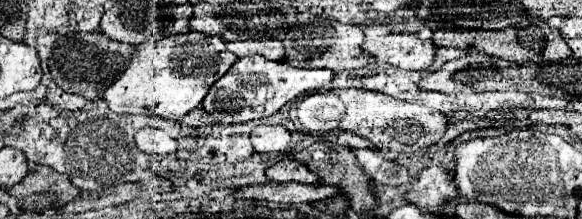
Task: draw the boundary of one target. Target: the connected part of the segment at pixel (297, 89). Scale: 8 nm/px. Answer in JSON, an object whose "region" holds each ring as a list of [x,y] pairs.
{"region":[[[258,54],[240,58],[214,86],[208,90],[202,108],[208,114],[214,114],[220,122],[226,124],[244,124],[258,118],[268,118],[276,114],[286,102],[302,98],[314,92],[324,92],[334,80],[332,70],[310,70],[294,68],[286,62],[272,62]]]}

